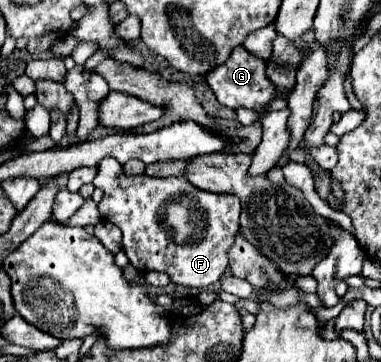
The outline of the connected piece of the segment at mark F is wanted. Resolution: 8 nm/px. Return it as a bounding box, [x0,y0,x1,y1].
[93,157,241,289]

